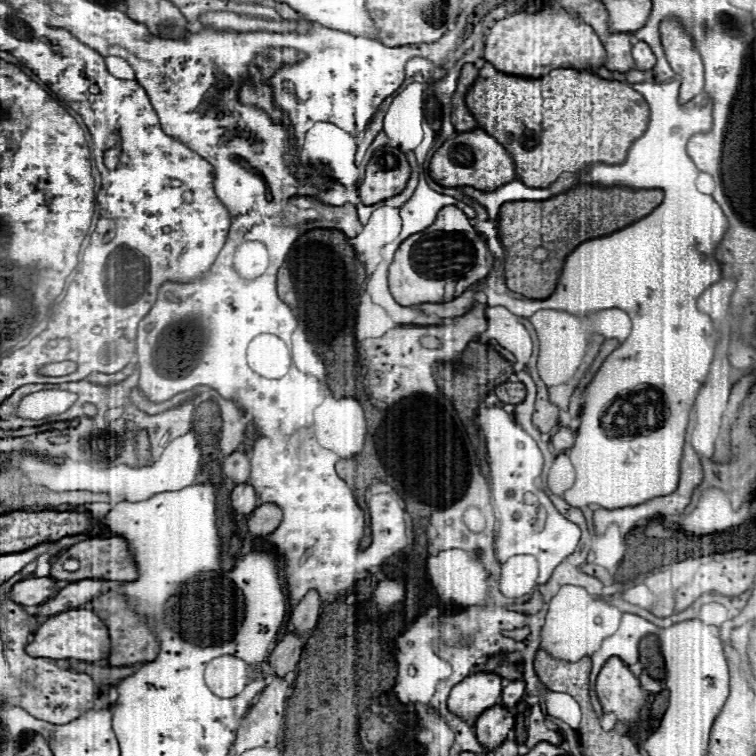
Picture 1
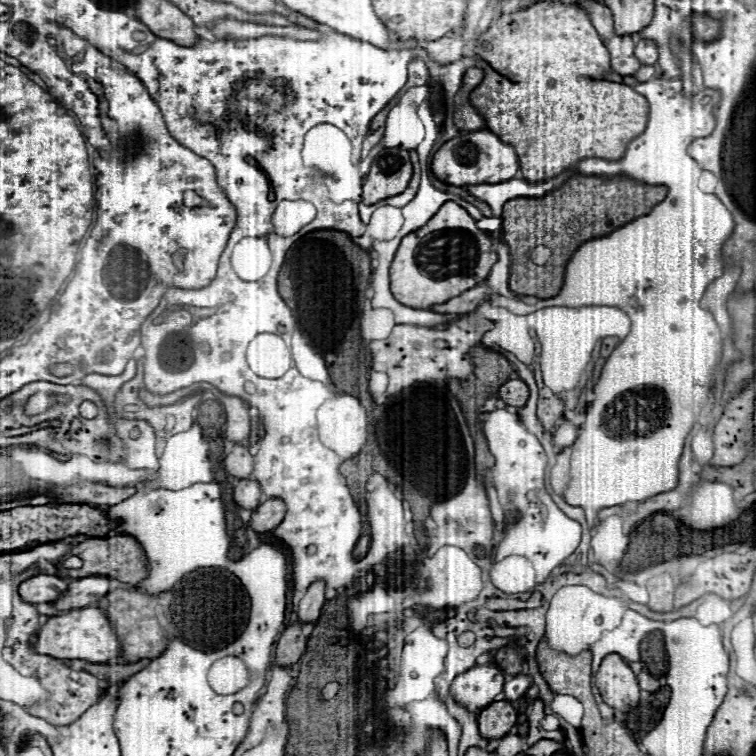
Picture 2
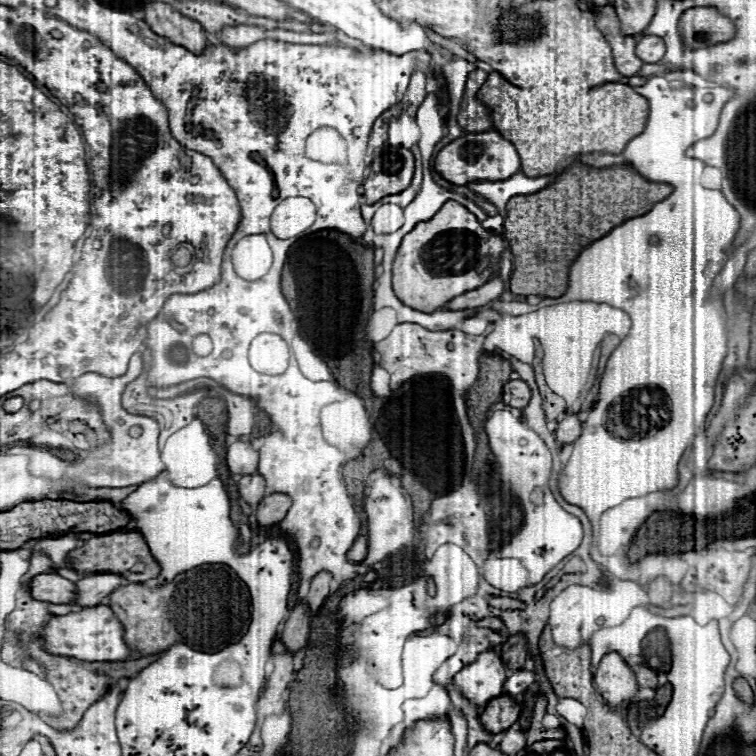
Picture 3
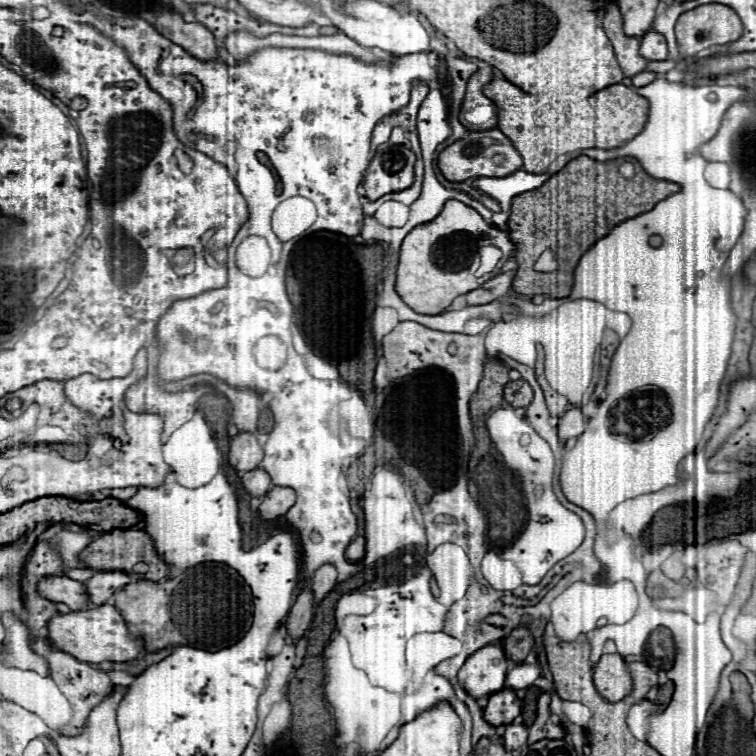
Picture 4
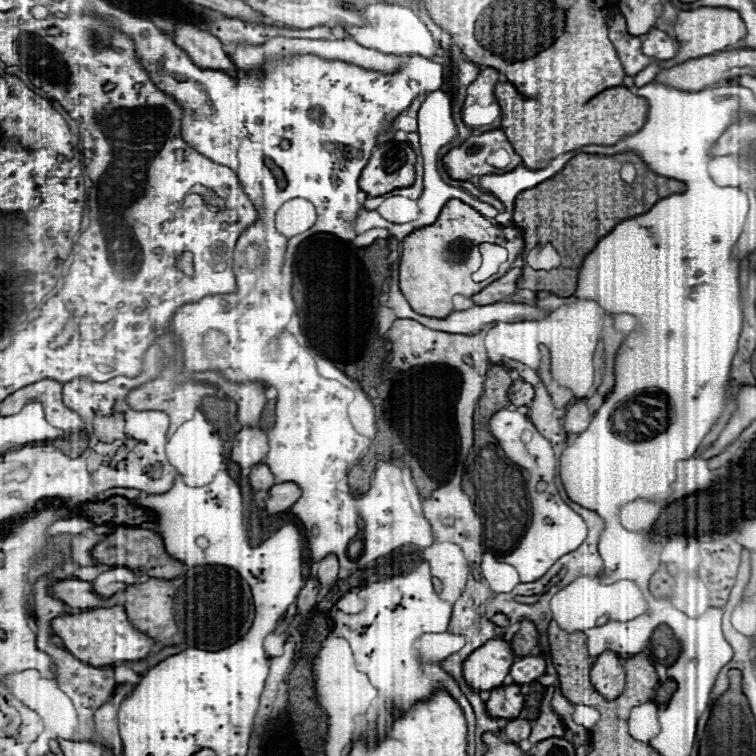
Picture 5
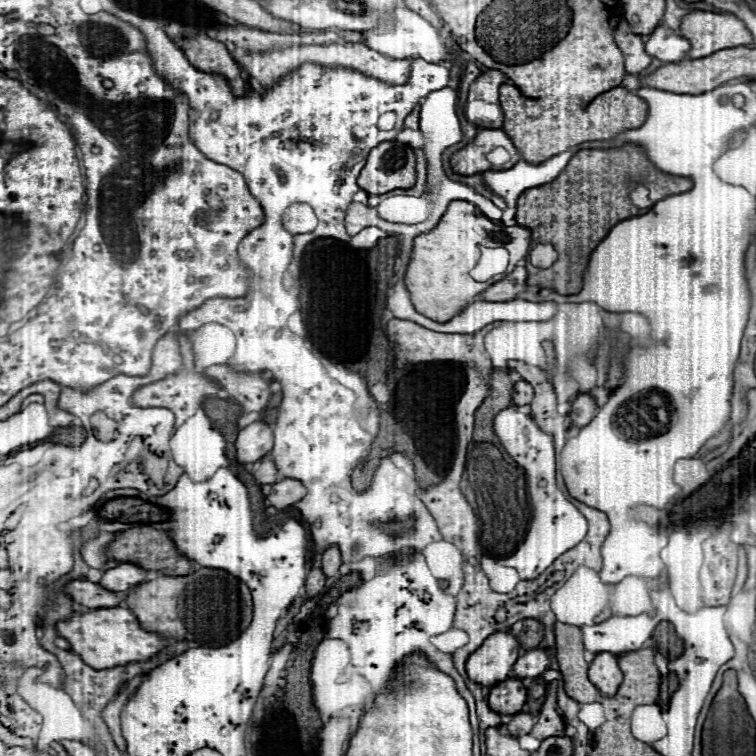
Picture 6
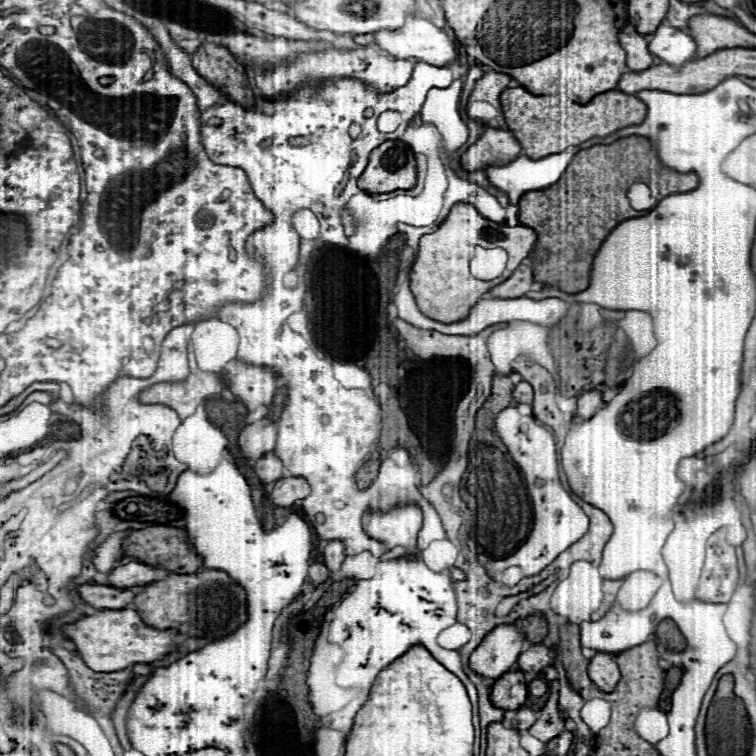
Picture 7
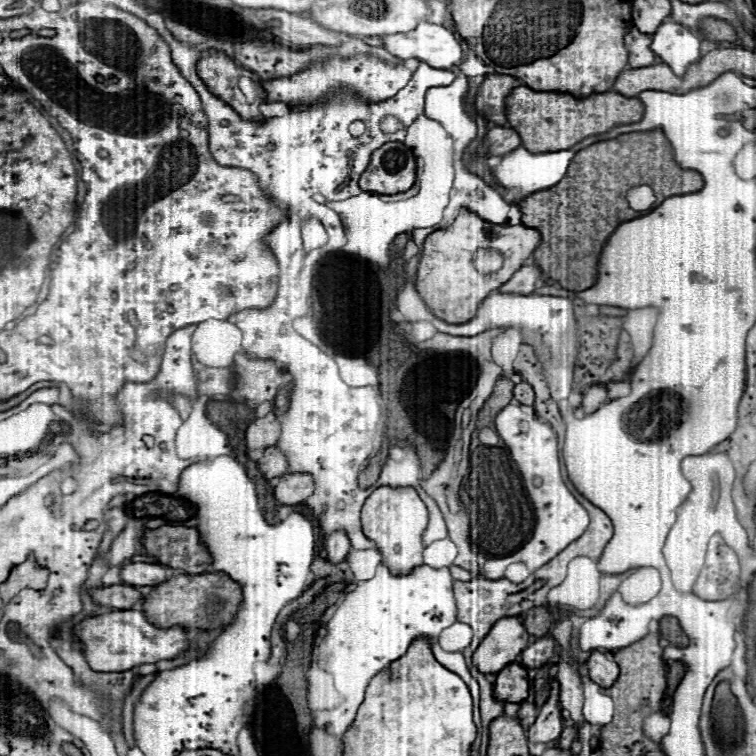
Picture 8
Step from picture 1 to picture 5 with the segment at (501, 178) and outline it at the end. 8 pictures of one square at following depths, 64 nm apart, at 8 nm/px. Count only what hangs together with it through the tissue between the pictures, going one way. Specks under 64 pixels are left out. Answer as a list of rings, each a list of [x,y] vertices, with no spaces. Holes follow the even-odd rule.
[[[490,130],[490,132],[470,136],[464,144],[460,144],[458,148],[452,148],[444,156],[444,166],[448,174],[456,180],[468,180],[472,176],[484,176],[484,174],[502,174],[502,172],[514,170],[520,164],[522,164],[522,158],[514,152],[512,144],[506,140],[502,130]],[[498,148],[508,150],[512,158],[512,162],[502,170],[486,162],[486,158]]]

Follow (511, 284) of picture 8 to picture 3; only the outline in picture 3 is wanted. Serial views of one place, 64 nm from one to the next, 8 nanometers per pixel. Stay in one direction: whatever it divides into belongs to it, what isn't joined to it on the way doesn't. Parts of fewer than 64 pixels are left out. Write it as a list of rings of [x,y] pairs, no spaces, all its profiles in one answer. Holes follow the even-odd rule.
[[[492,278],[490,282],[486,282],[484,286],[470,290],[462,296],[456,296],[450,304],[446,304],[442,310],[468,310],[468,308],[480,308],[490,304],[492,300],[500,298],[504,292],[504,280],[502,278]]]

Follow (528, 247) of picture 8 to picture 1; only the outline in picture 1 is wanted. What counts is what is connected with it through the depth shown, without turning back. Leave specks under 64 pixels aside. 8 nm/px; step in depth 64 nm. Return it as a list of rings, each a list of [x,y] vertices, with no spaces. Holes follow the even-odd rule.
[[[446,206],[426,230],[408,236],[400,244],[390,264],[388,284],[394,300],[402,306],[448,302],[484,280],[492,264],[494,256],[488,250],[488,244],[482,234],[474,230],[468,216],[456,206]]]

